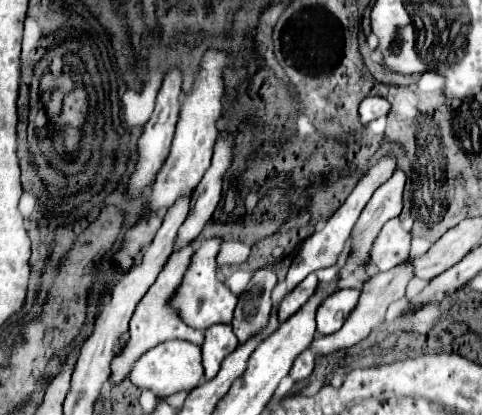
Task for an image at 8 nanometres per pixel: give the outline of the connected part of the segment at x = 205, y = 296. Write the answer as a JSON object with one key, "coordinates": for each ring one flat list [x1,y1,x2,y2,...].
{"coordinates":[[210,238,198,244,198,252,190,258,190,268,186,270,186,278,182,278,182,284,176,288,174,296,170,298,170,308,180,316,182,322,196,330,206,330,212,324,230,324,232,312,236,308,236,296,230,292,230,288,216,278,216,254,220,250,220,238]]}

